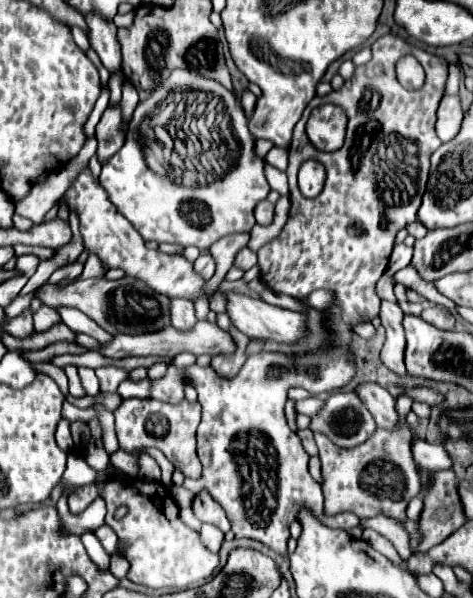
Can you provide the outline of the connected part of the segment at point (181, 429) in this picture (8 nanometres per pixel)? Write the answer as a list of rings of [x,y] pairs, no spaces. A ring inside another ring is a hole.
[[[123,399],[123,403],[115,409],[115,433],[119,447],[123,451],[135,453],[143,447],[157,447],[175,465],[175,469],[179,469],[185,477],[193,479],[201,477],[201,461],[195,453],[195,431],[199,421],[201,421],[199,401],[189,403],[187,399],[175,405],[155,399]]]

